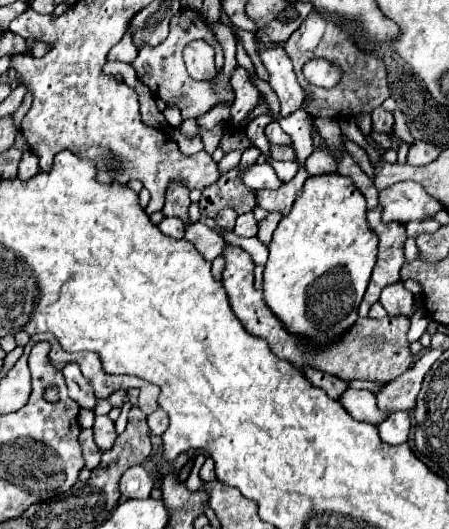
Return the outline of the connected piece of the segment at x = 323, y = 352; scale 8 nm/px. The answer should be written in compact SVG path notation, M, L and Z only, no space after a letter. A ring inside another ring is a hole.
M224 245L222 257L226 261L224 273L222 273L222 285L228 293L230 307L234 315L240 319L244 329L250 335L256 335L260 339L266 339L272 353L280 359L292 361L294 367L314 367L318 371L336 375L344 381L362 379L362 381L380 381L390 383L402 373L406 373L412 365L412 351L410 341L406 337L410 329L410 317L384 317L384 319L370 319L370 317L358 317L358 321L342 333L336 341L330 345L314 345L308 337L300 337L290 333L282 321L270 311L270 307L264 301L264 295L260 289L254 287L254 261L252 257L242 249L234 245Z

